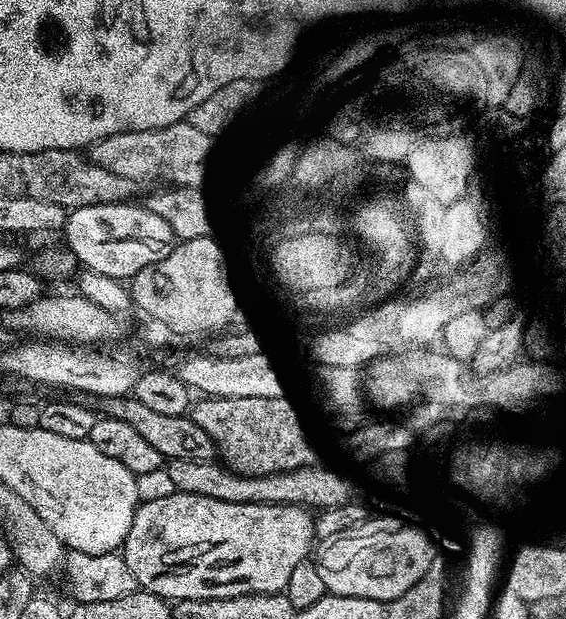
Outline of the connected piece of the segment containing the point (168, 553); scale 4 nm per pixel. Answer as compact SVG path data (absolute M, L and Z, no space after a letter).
M179 491L169 494L169 497L156 497L145 505L143 502L137 508L122 546L124 563L143 592L163 597L169 603L227 601L248 599L253 595L276 595L287 585L292 568L304 553L300 546L300 525L307 523L307 512L296 507L221 501L216 497L198 497Z

